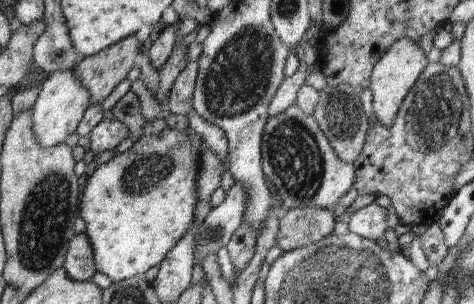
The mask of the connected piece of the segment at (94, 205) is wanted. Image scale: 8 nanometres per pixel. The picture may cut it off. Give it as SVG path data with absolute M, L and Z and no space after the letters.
M169 126L164 128L159 134L148 131L131 149L120 155L115 155L109 162L99 165L93 174L89 177L83 195L80 196L80 216L85 220L85 234L88 236L89 242L94 256L95 268L101 274L108 276L112 282L131 279L133 276L144 275L150 268L161 264L165 260L165 256L171 252L171 248L185 236L185 232L189 230L193 218L195 218L195 207L197 204L197 172L199 172L199 148L203 146L204 140L194 132L191 128L187 128L185 132L179 130L171 130Z

